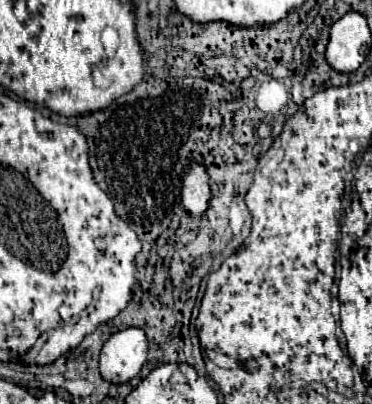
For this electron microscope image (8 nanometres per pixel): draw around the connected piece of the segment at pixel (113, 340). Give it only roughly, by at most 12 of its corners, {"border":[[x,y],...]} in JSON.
{"border":[[142,328],[112,334],[100,352],[104,380],[138,376],[148,340]]}

